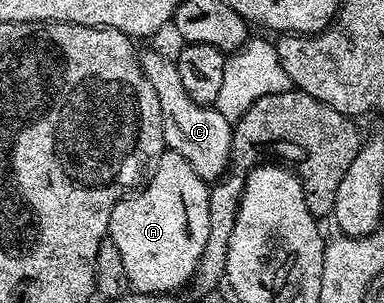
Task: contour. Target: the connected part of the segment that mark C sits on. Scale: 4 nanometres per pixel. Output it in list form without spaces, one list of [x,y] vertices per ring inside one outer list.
[[[160,52],[139,53],[140,65],[154,86],[154,94],[158,94],[158,102],[164,119],[164,143],[171,151],[182,154],[190,166],[194,166],[194,174],[205,182],[215,182],[228,171],[232,158],[232,126],[233,123],[219,113],[217,108],[194,102],[190,94],[182,87],[182,78],[178,78],[175,59],[171,55],[163,56]]]

